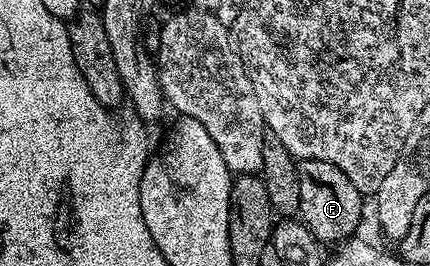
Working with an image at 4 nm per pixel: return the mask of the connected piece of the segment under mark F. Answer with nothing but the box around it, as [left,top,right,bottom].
[297,160,363,246]

